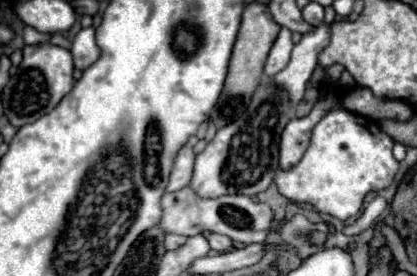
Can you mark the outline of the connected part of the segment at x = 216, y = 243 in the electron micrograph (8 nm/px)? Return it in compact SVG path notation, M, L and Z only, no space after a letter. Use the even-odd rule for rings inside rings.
M207 234L207 240L211 244L211 250L215 252L227 252L233 248L233 240L225 238L223 234Z

